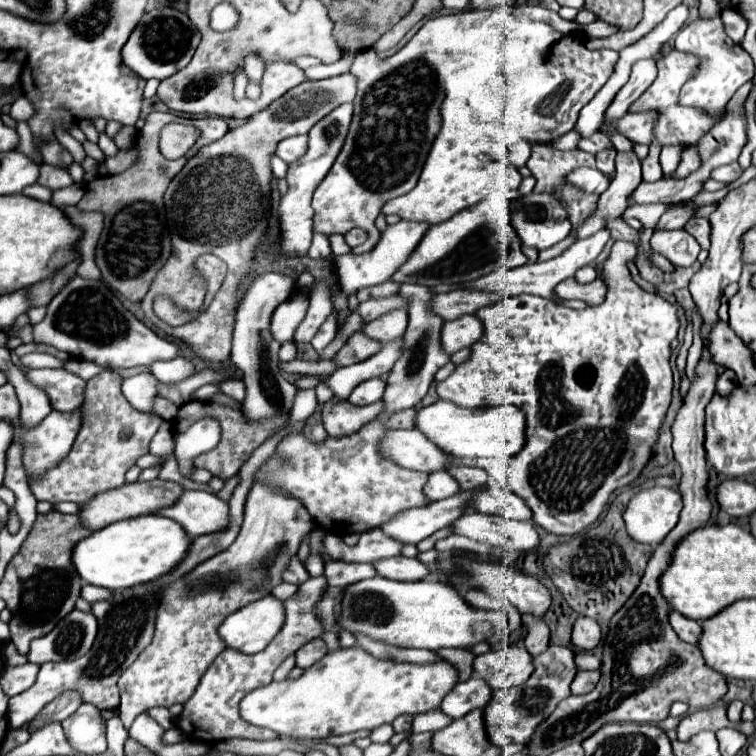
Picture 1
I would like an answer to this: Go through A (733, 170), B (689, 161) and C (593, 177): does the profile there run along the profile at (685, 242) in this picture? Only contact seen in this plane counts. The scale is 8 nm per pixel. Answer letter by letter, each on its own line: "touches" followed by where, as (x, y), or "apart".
A: apart
B: apart
C: apart

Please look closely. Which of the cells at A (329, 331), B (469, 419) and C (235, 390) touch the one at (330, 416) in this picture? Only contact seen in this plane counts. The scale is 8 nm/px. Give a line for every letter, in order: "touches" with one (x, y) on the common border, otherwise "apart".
A: apart
B: apart
C: apart

